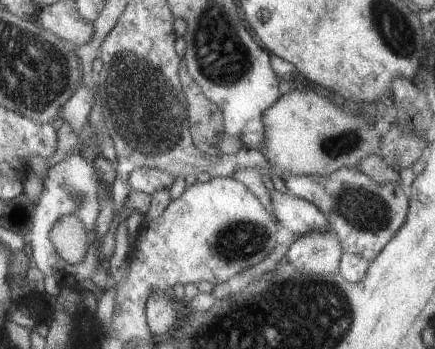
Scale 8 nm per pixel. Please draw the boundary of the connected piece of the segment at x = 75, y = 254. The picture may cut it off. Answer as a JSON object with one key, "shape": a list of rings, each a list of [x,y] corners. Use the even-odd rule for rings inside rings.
{"shape":[[[75,215],[59,217],[49,230],[49,241],[57,255],[67,263],[79,263],[87,253],[87,233]]]}

